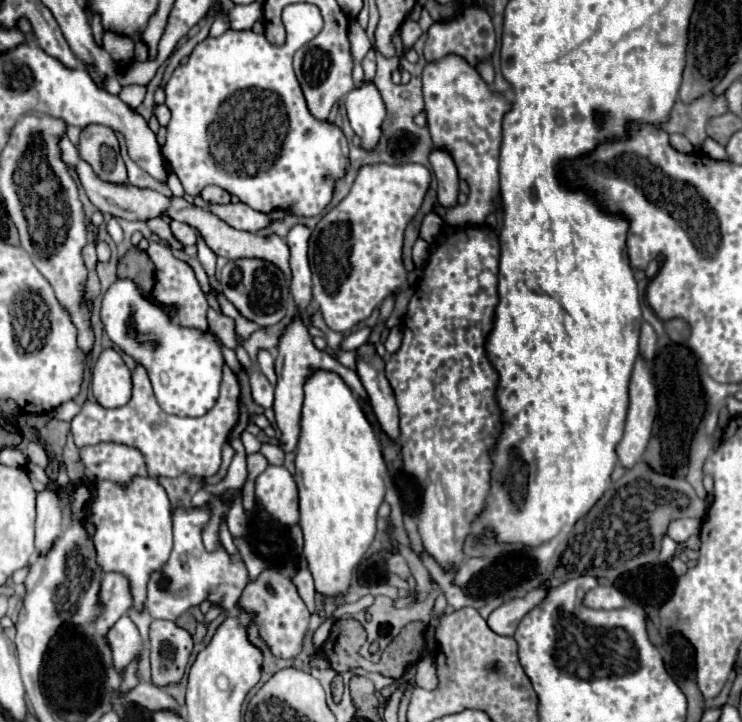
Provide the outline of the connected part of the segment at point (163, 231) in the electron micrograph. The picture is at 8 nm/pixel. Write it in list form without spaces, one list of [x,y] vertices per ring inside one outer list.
[[[156,216],[156,218],[152,218],[152,220],[146,220],[146,224],[148,224],[148,228],[150,228],[154,234],[158,234],[162,240],[166,240],[172,248],[182,250],[182,244],[180,244],[178,240],[174,240],[174,236],[172,236],[172,232],[170,232],[170,226],[168,226],[168,220],[166,220],[166,218]]]

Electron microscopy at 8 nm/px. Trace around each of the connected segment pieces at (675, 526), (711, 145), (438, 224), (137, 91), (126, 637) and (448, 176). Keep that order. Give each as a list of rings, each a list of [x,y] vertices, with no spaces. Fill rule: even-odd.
[[[680,518],[668,524],[668,536],[678,544],[686,542],[692,534],[698,534],[698,530],[700,530],[700,520],[694,518]]]
[[[706,138],[706,140],[704,140],[702,152],[708,154],[710,158],[714,158],[714,160],[724,160],[724,158],[726,158],[726,150],[724,150],[724,146],[720,146],[718,142],[714,142],[712,138]]]
[[[430,210],[424,220],[422,220],[422,228],[420,228],[420,238],[424,238],[428,244],[432,244],[440,232],[444,224],[444,218],[436,212],[436,210]]]
[[[132,84],[132,86],[122,86],[122,92],[118,94],[126,104],[130,104],[132,108],[140,106],[144,96],[146,96],[146,86],[138,86],[138,84]]]
[[[122,616],[114,624],[114,628],[108,632],[108,642],[112,646],[112,662],[116,668],[126,668],[144,650],[140,632],[128,616]]]
[[[432,148],[430,150],[430,164],[432,170],[436,174],[436,182],[438,182],[438,204],[448,208],[452,204],[456,204],[456,196],[458,196],[458,170],[454,164],[454,158],[450,156],[450,152],[442,150],[442,148]]]

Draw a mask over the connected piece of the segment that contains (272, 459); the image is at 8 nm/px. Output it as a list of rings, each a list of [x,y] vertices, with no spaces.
[[[262,444],[260,452],[264,454],[264,458],[270,464],[282,464],[282,460],[284,460],[284,452],[278,446],[274,446],[274,444]]]

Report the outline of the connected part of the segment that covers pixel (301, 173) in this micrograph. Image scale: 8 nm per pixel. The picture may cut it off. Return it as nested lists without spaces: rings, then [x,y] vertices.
[[[290,4],[284,8],[282,12],[282,22],[286,26],[286,42],[282,46],[276,46],[276,44],[270,44],[266,40],[264,34],[256,34],[254,30],[226,30],[222,36],[218,38],[206,38],[202,40],[190,54],[188,62],[178,66],[174,70],[174,74],[170,76],[170,80],[166,82],[166,106],[170,108],[172,112],[172,118],[168,122],[168,134],[166,134],[166,144],[162,146],[162,156],[166,160],[166,164],[170,166],[170,170],[180,178],[182,186],[184,186],[184,192],[192,198],[200,196],[200,192],[214,184],[226,192],[230,192],[232,196],[238,196],[240,202],[248,204],[250,208],[258,210],[258,212],[270,212],[270,210],[276,210],[276,208],[288,208],[292,206],[292,212],[300,214],[300,216],[316,216],[320,214],[328,202],[332,200],[332,192],[334,192],[334,182],[336,178],[340,178],[346,170],[348,170],[348,142],[342,134],[342,130],[330,122],[318,122],[306,108],[306,100],[304,100],[304,94],[300,90],[300,84],[294,76],[294,70],[292,70],[292,56],[298,48],[302,48],[308,40],[312,40],[320,28],[322,28],[322,16],[320,16],[320,10],[312,4]]]

